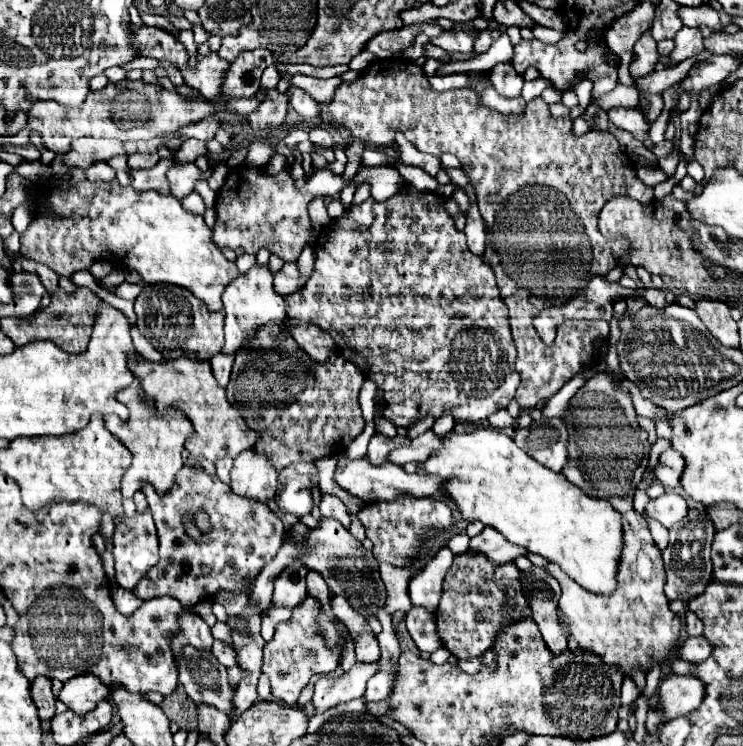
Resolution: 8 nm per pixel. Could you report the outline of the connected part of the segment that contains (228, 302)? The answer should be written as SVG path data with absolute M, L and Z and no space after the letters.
M254 264L246 274L240 274L236 280L232 280L226 286L222 300L224 300L224 310L226 310L226 318L224 318L226 342L222 350L224 354L234 354L242 346L244 334L250 328L264 326L272 320L286 320L286 298L274 290L274 274L270 266Z

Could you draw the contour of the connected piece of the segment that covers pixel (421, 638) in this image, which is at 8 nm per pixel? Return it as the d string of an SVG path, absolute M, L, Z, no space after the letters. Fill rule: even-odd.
M412 608L406 614L406 628L412 636L412 640L416 642L418 650L426 650L426 652L434 652L442 646L438 632L436 632L436 618L434 614L426 612L424 608Z

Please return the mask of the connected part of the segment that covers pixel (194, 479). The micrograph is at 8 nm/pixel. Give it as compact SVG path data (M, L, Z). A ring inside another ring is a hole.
M192 466L182 468L182 476L178 476L178 484L174 484L174 492L170 492L170 496L158 496L154 488L150 488L148 484L144 484L142 490L146 492L150 512L158 528L158 540L160 540L160 562L134 588L134 594L144 600L168 594L174 596L184 608L192 608L194 604L210 598L218 590L240 594L240 590L246 590L246 584L254 584L260 570L266 566L266 562L270 562L278 554L284 542L286 526L266 504L254 504L252 500L242 500L240 496L234 496L230 488L224 482L220 482L216 476L210 476L206 472L196 472ZM200 508L208 512L212 522L212 532L204 534L200 544L192 544L190 538L184 534L182 518L188 512L194 516L196 510Z

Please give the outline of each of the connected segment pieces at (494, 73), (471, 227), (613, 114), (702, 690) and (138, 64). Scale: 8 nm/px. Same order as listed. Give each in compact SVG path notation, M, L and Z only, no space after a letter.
M498 64L490 70L490 82L492 82L492 88L504 96L504 98L514 98L514 96L520 96L520 90L522 90L522 84L524 84L524 78L514 70L510 64Z
M470 202L470 208L466 212L466 238L468 238L468 248L482 256L484 254L484 242L486 242L486 228L484 228L484 220L478 212L478 204Z
M622 106L610 108L608 118L618 128L630 132L636 140L640 140L640 142L650 140L650 124L648 124L648 120L646 120L646 116L644 116L640 106L636 106L636 108L622 108Z
M668 674L660 682L658 696L662 704L662 716L668 722L672 718L698 710L706 698L706 684L696 676Z
M140 57L134 59L132 62L121 66L126 70L142 69L142 70L154 70L161 65L159 60L150 57Z

